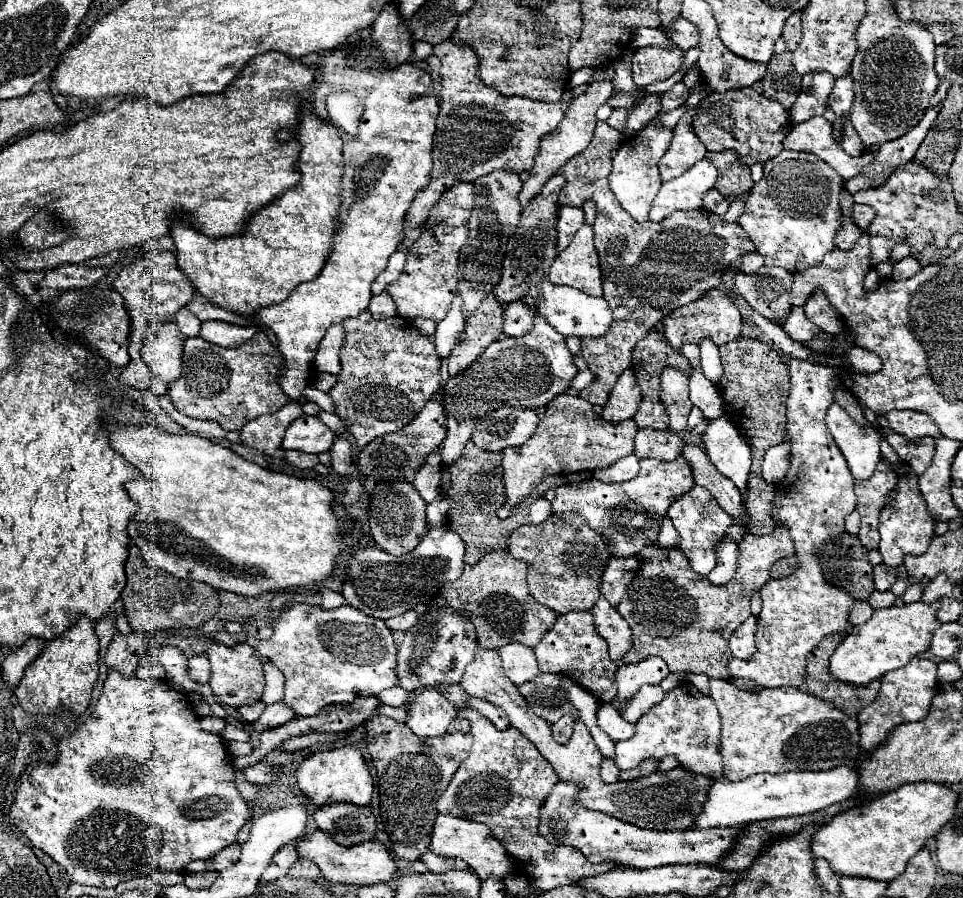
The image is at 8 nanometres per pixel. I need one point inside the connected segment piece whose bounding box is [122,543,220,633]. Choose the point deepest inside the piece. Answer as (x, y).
(155, 601)

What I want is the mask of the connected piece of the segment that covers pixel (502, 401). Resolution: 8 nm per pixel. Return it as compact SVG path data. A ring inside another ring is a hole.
M536 317L534 319L534 329L532 333L524 335L524 337L506 337L502 335L498 341L494 341L492 345L488 345L488 349L482 353L482 357L470 367L466 369L460 377L450 377L446 391L444 391L444 411L446 411L446 419L448 419L448 437L444 439L442 445L442 461L444 465L454 463L460 455L462 449L466 445L466 441L470 441L472 429L476 425L476 421L484 415L490 413L492 409L500 409L500 407L528 407L528 409L538 409L548 405L554 397L566 393L570 389L572 379L576 377L578 369L574 365L572 353L566 347L566 341L560 333L556 333L546 321L544 317Z

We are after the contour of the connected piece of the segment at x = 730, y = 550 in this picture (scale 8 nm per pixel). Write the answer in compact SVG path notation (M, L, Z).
M730 537L724 543L726 545L720 545L720 557L718 557L716 569L708 575L708 579L714 585L726 585L734 577L736 565L738 565L738 547L736 547L736 543Z

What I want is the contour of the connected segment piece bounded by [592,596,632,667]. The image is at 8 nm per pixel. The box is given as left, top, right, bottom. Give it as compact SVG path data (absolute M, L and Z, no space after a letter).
M603 596L592 607L592 613L596 619L596 629L608 641L608 651L610 651L612 661L618 667L624 667L626 665L624 655L628 653L632 645L632 631L628 623L620 617L616 607L612 607Z

